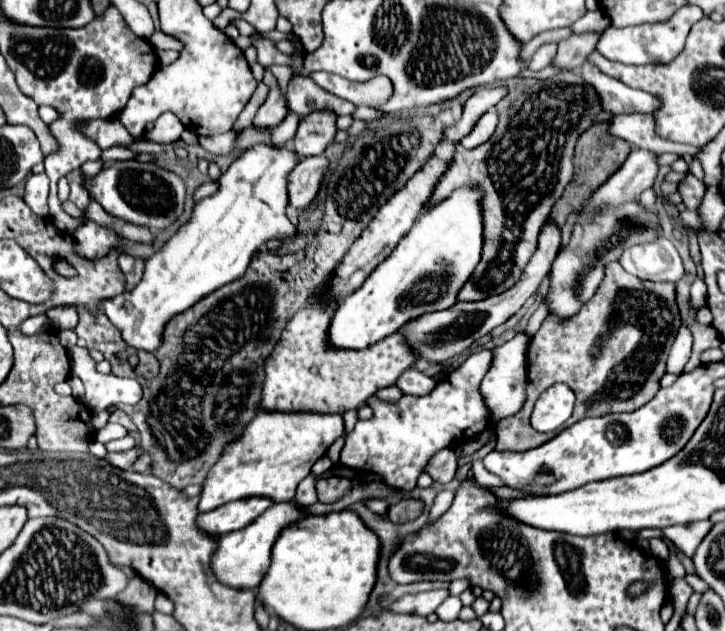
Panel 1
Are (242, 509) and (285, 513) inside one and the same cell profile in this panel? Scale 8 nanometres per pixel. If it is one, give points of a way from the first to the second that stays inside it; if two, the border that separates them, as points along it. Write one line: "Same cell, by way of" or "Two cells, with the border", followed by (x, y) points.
Two cells, with the border (219, 537), (250, 526), (252, 522), (255, 522), (262, 514), (265, 514), (266, 510), (275, 503)

